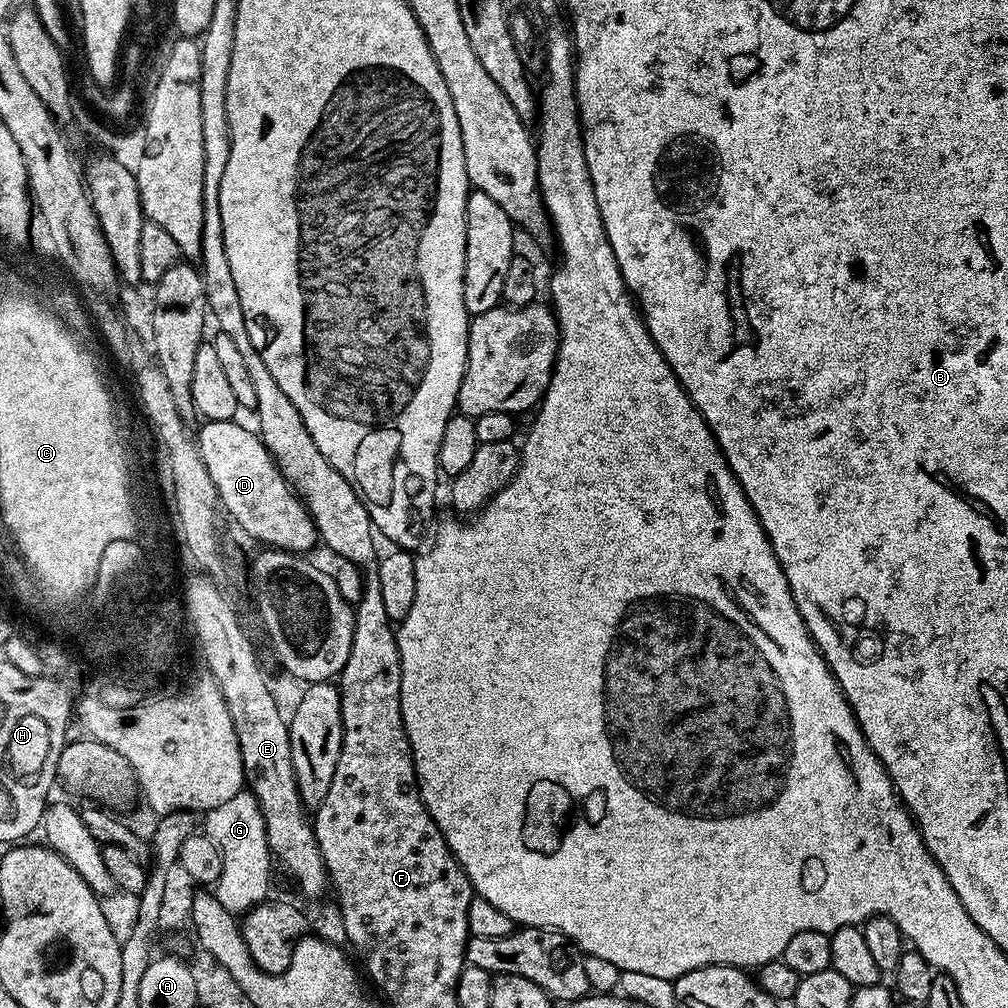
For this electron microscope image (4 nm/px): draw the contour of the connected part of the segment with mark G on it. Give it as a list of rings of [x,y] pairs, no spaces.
[[[241,790],[234,798],[215,807],[205,815],[204,832],[222,853],[223,870],[214,886],[214,894],[223,908],[233,914],[243,914],[263,903],[269,897],[272,855],[256,796],[251,791]]]

